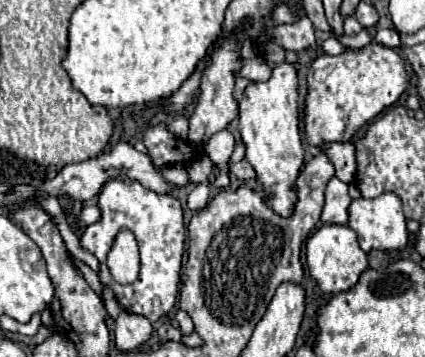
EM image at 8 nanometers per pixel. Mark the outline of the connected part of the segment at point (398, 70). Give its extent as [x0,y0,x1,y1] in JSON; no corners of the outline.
[304,42,408,146]

